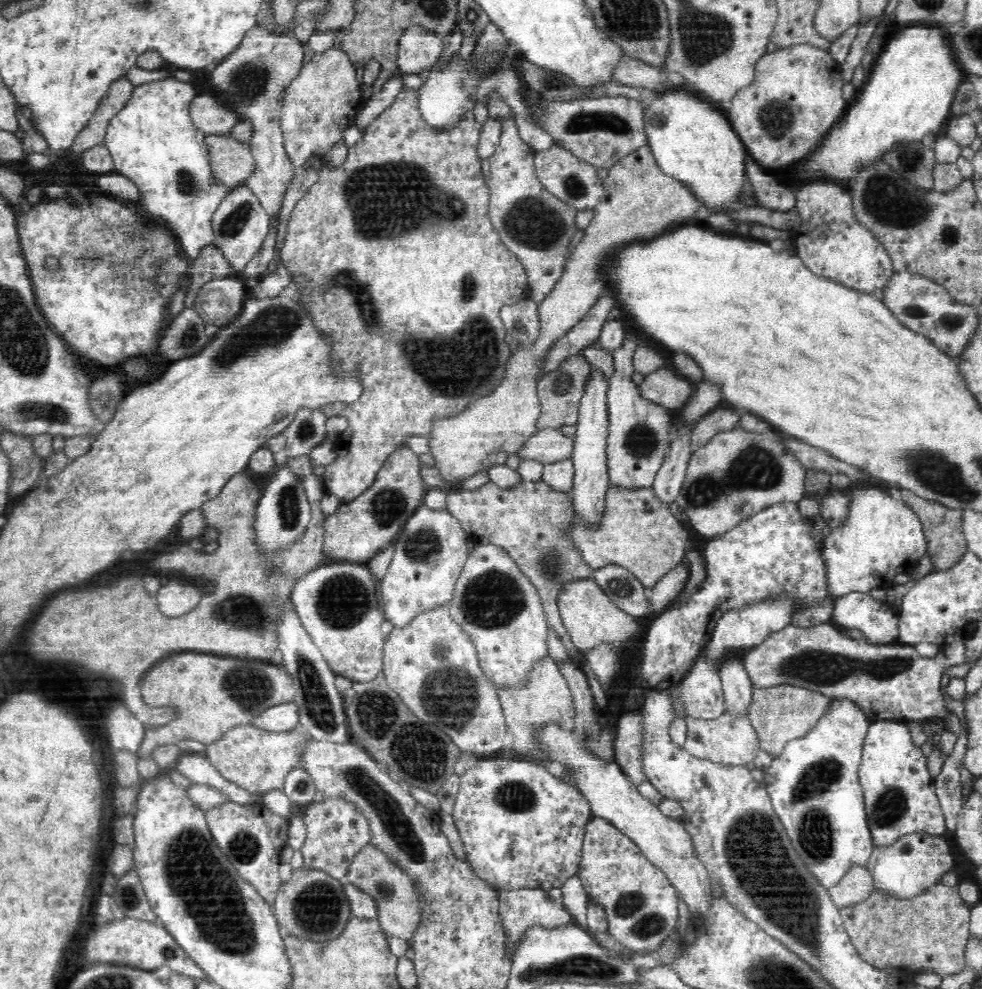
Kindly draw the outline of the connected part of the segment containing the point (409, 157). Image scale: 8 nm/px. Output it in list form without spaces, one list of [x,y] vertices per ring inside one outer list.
[[[403,87],[391,106],[361,130],[362,138],[354,146],[348,147],[346,160],[333,167],[322,164],[317,173],[317,181],[298,200],[290,214],[287,234],[279,253],[284,266],[292,274],[292,281],[296,282],[300,304],[306,308],[308,316],[312,318],[312,324],[316,322],[316,326],[326,336],[332,336],[330,340],[334,342],[334,356],[332,364],[327,366],[329,374],[335,378],[357,378],[361,384],[358,400],[352,403],[336,401],[319,409],[326,418],[343,416],[348,420],[348,428],[339,440],[339,449],[344,454],[350,454],[350,458],[354,460],[334,460],[332,464],[325,466],[322,475],[328,493],[338,497],[342,503],[351,503],[363,495],[375,482],[376,475],[388,462],[388,458],[398,449],[408,447],[410,438],[432,434],[434,422],[462,414],[470,404],[478,402],[482,396],[488,396],[498,388],[506,378],[508,360],[512,356],[512,348],[500,312],[502,308],[520,303],[530,292],[526,267],[501,241],[491,223],[487,179],[482,173],[480,156],[477,155],[482,125],[476,121],[474,115],[468,114],[455,130],[450,134],[443,134],[425,122],[417,107],[417,93],[416,90]]]

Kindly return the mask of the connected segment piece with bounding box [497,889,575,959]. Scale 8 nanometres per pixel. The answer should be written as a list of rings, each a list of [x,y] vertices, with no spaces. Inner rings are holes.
[[[526,889],[518,891],[497,892],[499,895],[501,930],[505,936],[509,936],[511,942],[512,955],[511,959],[516,956],[516,950],[520,946],[520,942],[526,940],[528,930],[532,930],[534,926],[539,926],[543,930],[554,930],[560,926],[572,926],[575,924],[574,916],[564,907],[561,901],[551,900],[545,891],[540,889]]]

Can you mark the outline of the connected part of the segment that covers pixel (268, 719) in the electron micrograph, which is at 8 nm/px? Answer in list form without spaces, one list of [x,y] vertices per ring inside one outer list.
[[[292,702],[267,708],[260,716],[253,717],[250,723],[256,728],[279,733],[291,731],[296,728],[298,722],[297,706]]]

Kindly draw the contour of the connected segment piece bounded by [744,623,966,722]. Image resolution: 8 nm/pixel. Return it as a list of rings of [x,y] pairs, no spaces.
[[[835,624],[810,628],[789,625],[772,635],[766,643],[748,651],[744,668],[753,686],[768,688],[770,685],[790,684],[832,699],[849,700],[864,711],[870,722],[923,721],[928,717],[945,720],[950,711],[939,692],[940,679],[946,668],[966,662],[964,648],[964,643],[956,643],[940,650],[934,658],[926,658],[917,654],[913,645],[877,645],[854,640],[840,633]]]

